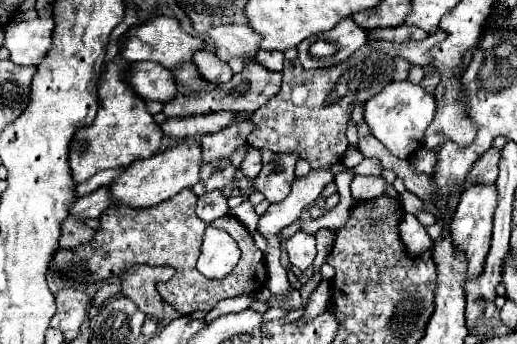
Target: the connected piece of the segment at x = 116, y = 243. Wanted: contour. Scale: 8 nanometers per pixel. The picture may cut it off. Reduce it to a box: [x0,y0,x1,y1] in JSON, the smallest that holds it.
[51,190,267,316]

